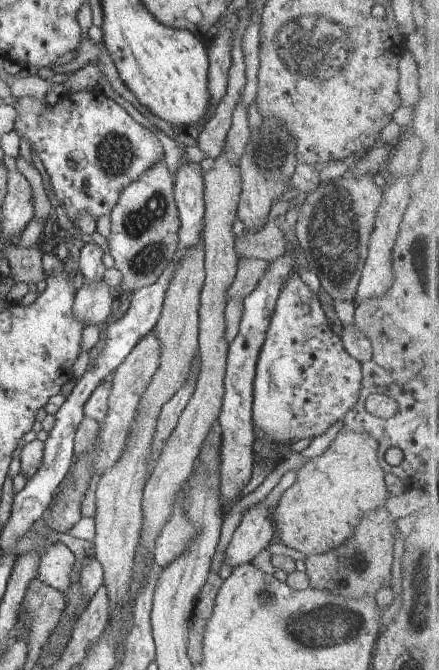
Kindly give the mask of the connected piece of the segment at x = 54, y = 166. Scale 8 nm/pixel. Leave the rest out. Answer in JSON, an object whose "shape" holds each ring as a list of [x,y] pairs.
{"shape":[[[100,89],[82,91],[80,94],[69,93],[68,98],[58,100],[54,106],[49,104],[48,108],[44,108],[45,103],[34,97],[22,97],[18,100],[14,104],[17,110],[14,130],[20,138],[25,136],[30,141],[31,149],[36,151],[50,176],[50,184],[54,187],[66,215],[70,215],[74,221],[82,211],[90,212],[97,218],[103,214],[111,214],[122,189],[165,156],[158,137],[148,128],[142,127],[126,109],[120,107],[114,99],[106,97]]]}

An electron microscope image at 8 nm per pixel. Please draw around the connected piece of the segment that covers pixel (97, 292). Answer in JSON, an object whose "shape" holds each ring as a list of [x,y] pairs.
{"shape":[[[104,280],[93,283],[84,283],[77,290],[73,302],[74,316],[83,322],[83,326],[99,324],[104,326],[106,318],[112,312],[114,296]]]}

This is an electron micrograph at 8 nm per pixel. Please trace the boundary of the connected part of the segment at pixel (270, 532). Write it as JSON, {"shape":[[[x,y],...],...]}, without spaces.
{"shape":[[[263,503],[252,505],[242,514],[241,522],[225,552],[226,562],[230,566],[236,568],[250,563],[261,550],[270,545],[276,532],[272,515],[273,509],[266,508]]]}

